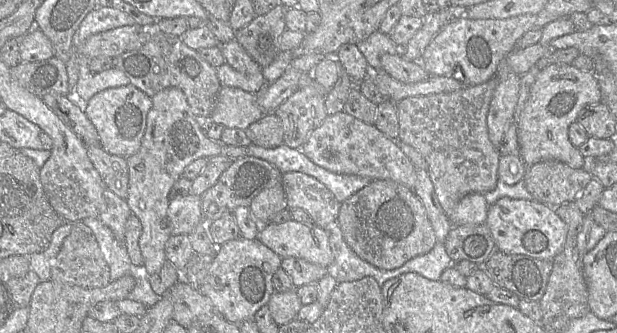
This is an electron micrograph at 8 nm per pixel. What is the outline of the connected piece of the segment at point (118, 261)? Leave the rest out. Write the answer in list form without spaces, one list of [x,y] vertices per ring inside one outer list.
[[[87,217],[81,222],[92,231],[109,267],[110,280],[115,281],[123,276],[132,275],[135,267],[129,259],[124,242],[119,241],[109,227],[96,219]]]

